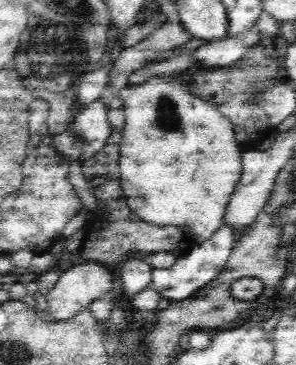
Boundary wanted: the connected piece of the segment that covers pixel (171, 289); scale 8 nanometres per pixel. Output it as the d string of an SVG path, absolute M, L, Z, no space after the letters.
M221 222L221 226L204 242L193 244L184 254L178 257L169 268L152 268L151 286L162 296L171 301L182 301L189 298L195 291L213 281L223 269L223 264L235 244L235 228Z

